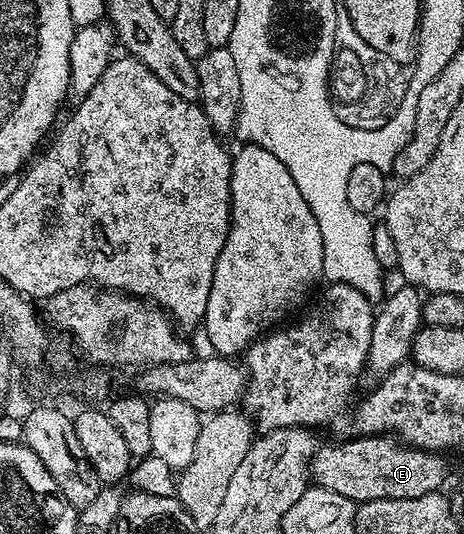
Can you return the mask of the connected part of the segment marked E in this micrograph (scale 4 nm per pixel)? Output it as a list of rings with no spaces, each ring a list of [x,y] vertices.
[[[388,435],[347,438],[335,443],[339,444],[324,443],[313,454],[310,460],[310,483],[341,494],[355,501],[356,505],[381,498],[421,498],[444,487],[442,484],[447,476],[447,464],[440,453],[408,448]]]

